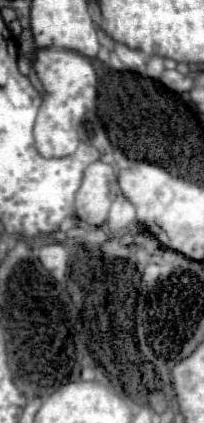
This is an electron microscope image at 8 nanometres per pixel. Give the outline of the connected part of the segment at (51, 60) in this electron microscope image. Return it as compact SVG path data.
M39 50L35 60L37 76L45 88L45 100L39 108L35 122L35 148L43 158L65 158L71 156L79 146L77 126L85 112L95 106L97 98L97 74L89 58L71 54L65 50Z

